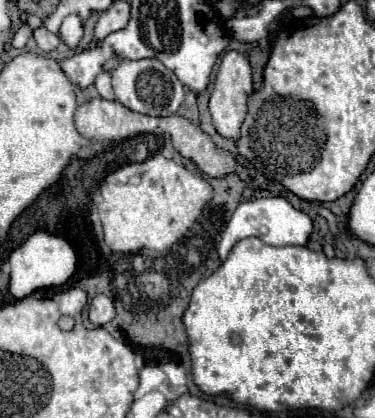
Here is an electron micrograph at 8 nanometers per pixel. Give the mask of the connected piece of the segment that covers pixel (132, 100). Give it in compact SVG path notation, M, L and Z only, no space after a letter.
M158 58L122 60L122 64L112 70L112 88L126 108L146 116L172 116L184 102L184 84Z

